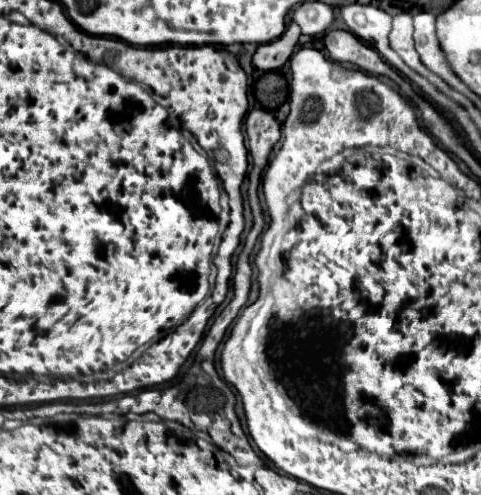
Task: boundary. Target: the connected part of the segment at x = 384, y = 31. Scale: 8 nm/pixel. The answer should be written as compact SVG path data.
M351 4L341 8L341 18L347 24L349 32L361 38L365 44L373 46L385 60L395 60L395 52L389 48L389 30L391 16L375 6Z

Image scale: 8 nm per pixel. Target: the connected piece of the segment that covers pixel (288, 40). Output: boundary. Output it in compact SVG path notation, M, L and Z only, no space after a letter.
M291 22L281 38L269 44L261 44L257 48L257 52L253 54L253 64L259 70L267 70L267 72L281 68L291 58L299 36L301 36L301 28L295 22Z

